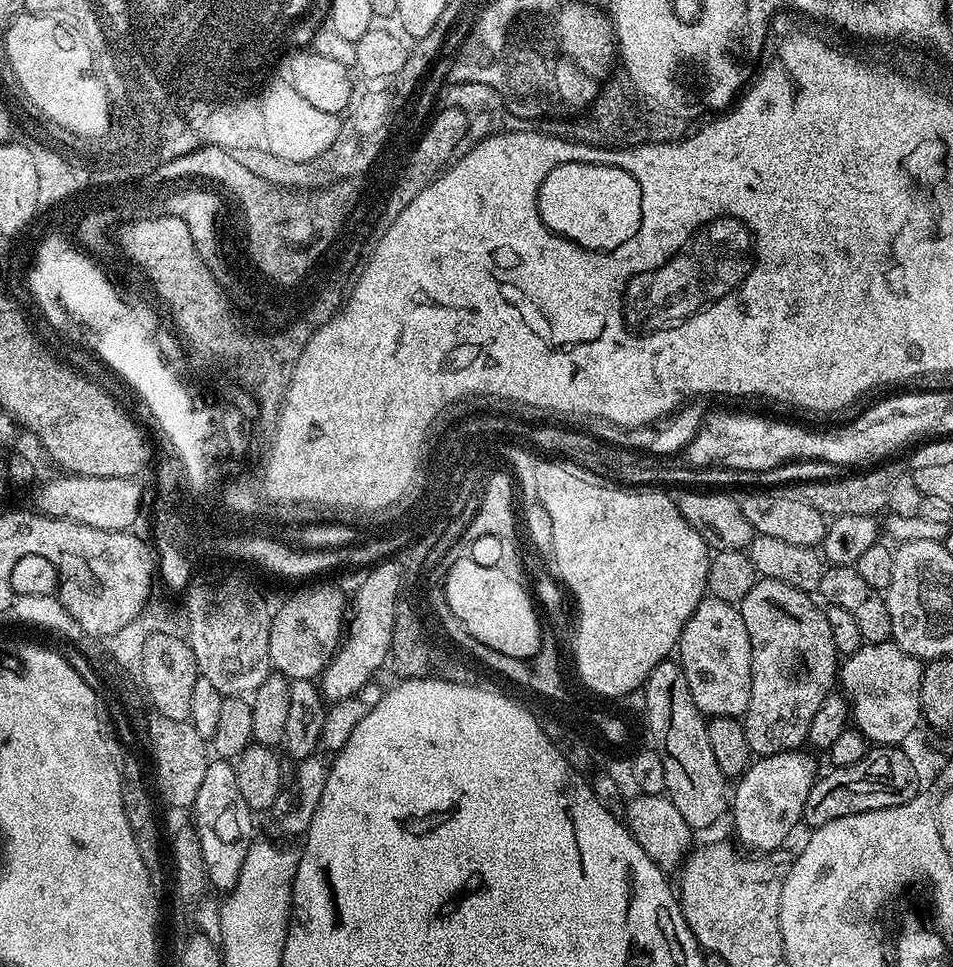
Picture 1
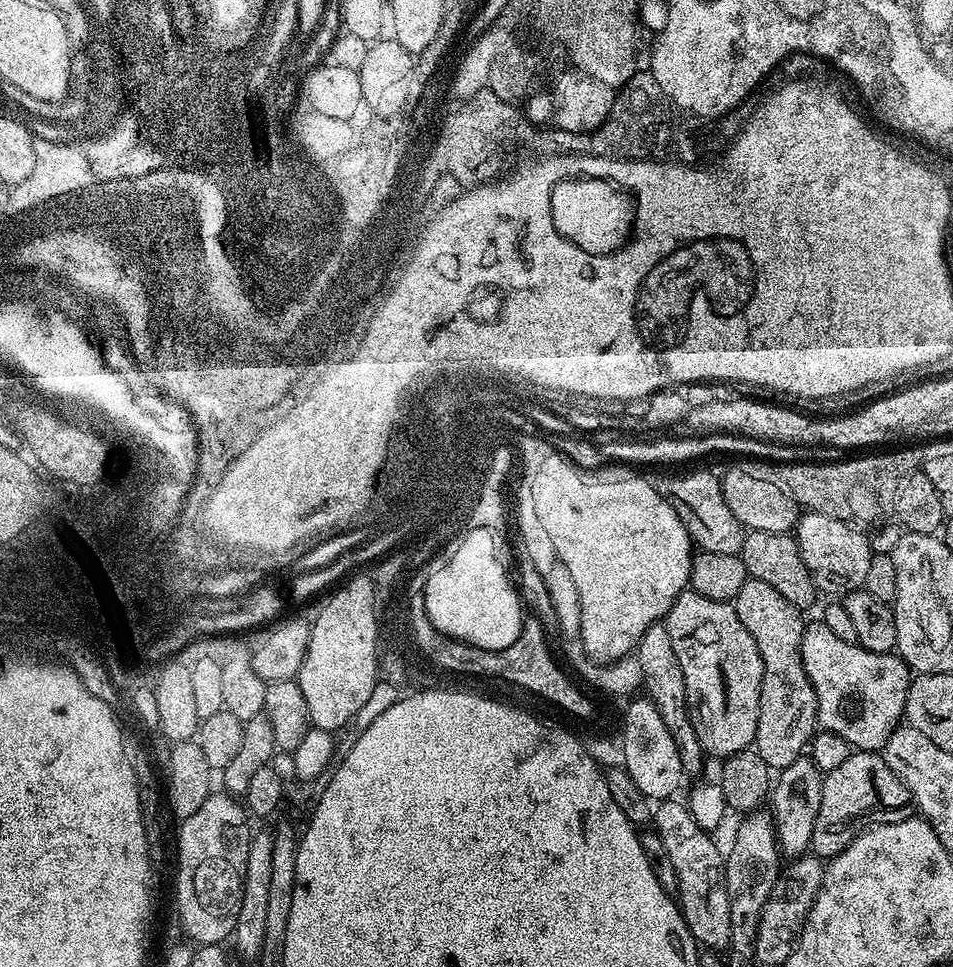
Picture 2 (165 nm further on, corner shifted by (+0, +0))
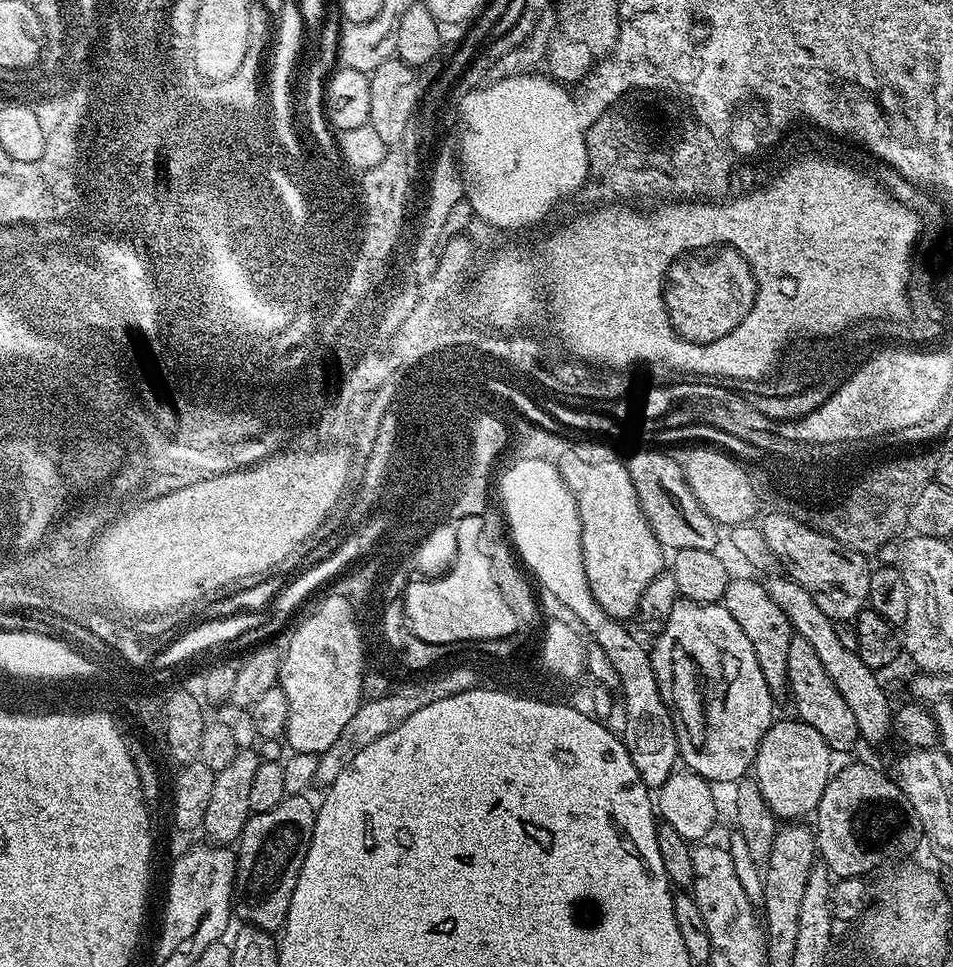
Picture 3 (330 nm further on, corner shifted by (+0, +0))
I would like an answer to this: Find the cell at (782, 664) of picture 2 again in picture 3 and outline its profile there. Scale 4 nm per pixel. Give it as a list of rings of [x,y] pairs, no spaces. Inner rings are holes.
[[[740,576],[737,580],[736,577],[729,579],[722,603],[726,610],[730,610],[734,622],[742,626],[746,638],[750,638],[750,646],[754,646],[754,655],[758,657],[758,666],[762,666],[762,678],[766,678],[766,686],[773,697],[785,695],[788,692],[786,657],[790,654],[790,642],[794,633],[790,618],[782,614],[782,606],[778,606],[778,602],[770,598],[759,579],[751,580],[748,576]]]

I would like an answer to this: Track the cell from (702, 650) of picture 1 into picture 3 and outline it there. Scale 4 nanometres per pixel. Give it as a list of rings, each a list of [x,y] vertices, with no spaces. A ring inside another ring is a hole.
[[[683,598],[674,602],[670,618],[666,618],[655,636],[656,641],[650,644],[654,678],[672,717],[677,753],[682,764],[684,760],[683,767],[713,785],[735,785],[749,775],[758,746],[768,727],[774,723],[774,697],[766,686],[766,678],[762,678],[762,666],[758,666],[750,638],[746,638],[742,626],[734,622],[730,610],[726,610],[723,603],[703,604]]]

